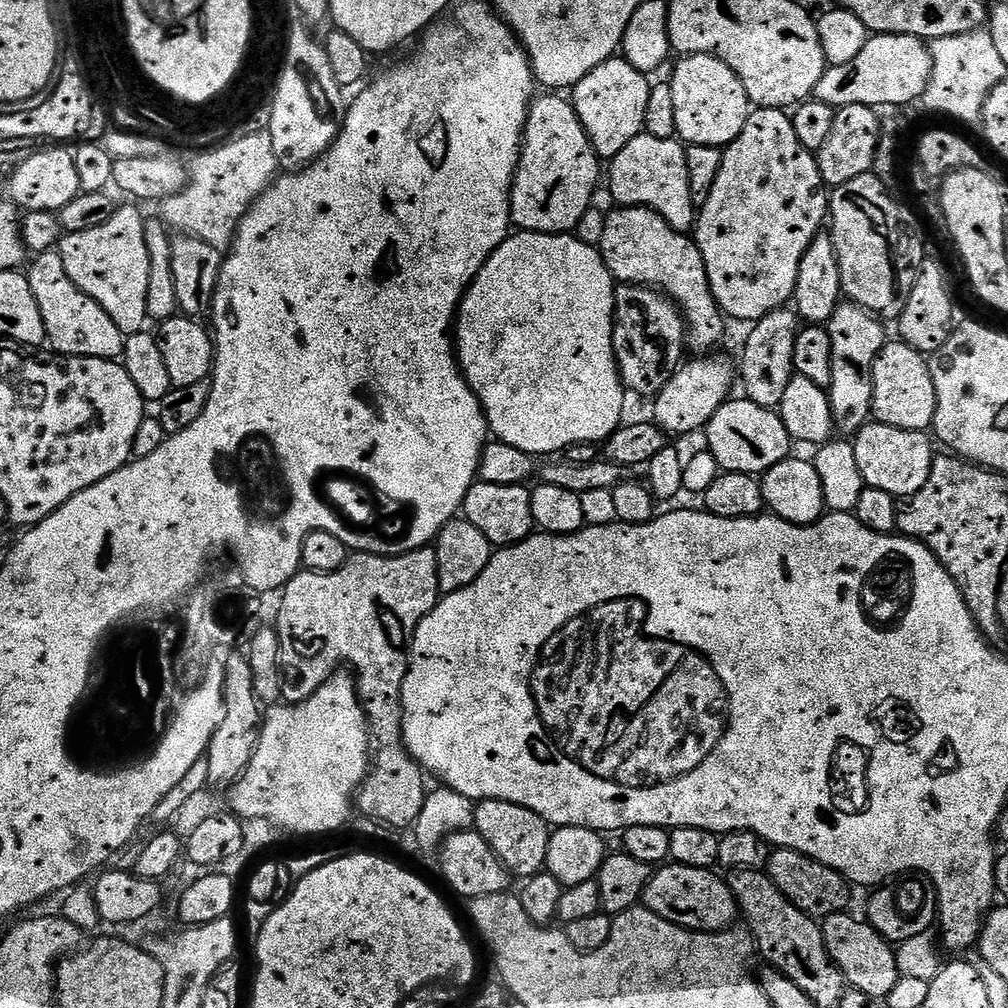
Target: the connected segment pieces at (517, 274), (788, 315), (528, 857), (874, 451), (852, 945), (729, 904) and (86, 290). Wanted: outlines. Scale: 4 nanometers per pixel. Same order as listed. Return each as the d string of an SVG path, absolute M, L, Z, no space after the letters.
M517 231L509 235L508 239L502 242L502 246L494 250L494 254L490 254L486 266L478 270L478 274L472 279L472 284L464 292L464 297L460 299L460 311L456 313L454 325L454 347L456 359L460 362L460 370L479 398L480 405L484 407L484 417L488 420L491 435L497 441L517 447L533 458L540 458L547 452L563 453L575 444L599 445L621 427L625 419L623 416L626 389L620 378L612 345L612 315L617 287L617 281L612 279L606 262L600 256L599 247L582 242L574 234Z
M785 306L766 314L751 325L744 357L738 360L738 376L744 380L747 399L763 408L779 409L782 393L790 386L794 375L794 342L798 331L798 317L791 307Z
M482 800L476 804L474 828L482 834L482 838L486 838L490 850L494 850L513 877L535 876L545 867L550 825L547 820L534 814L534 810L526 810L526 806L518 806L514 802Z
M869 422L860 427L851 443L858 470L867 487L886 490L886 494L897 498L907 498L918 494L918 490L926 486L934 459L934 440L928 432L902 430L898 426Z
M847 911L839 912L833 916L825 916L822 920L824 941L830 958L840 968L845 981L855 991L886 998L890 990L894 990L894 982L900 980L900 971L896 965L896 948L885 940L878 930L874 930L867 919L848 916Z
M675 862L665 863L653 871L642 897L643 907L658 914L674 926L682 926L695 932L727 932L738 920L736 899L730 890L727 879L711 868L682 866Z
M120 206L110 222L102 222L102 226L94 226L94 230L82 230L82 234L69 232L58 245L70 282L74 282L82 294L90 294L90 298L110 314L114 326L118 326L125 337L145 331L149 323L146 290L150 286L150 254L144 237L145 219L145 213L138 209Z

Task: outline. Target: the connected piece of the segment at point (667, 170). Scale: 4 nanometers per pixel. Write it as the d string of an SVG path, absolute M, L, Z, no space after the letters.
M641 134L626 150L610 161L606 172L606 188L612 191L617 205L626 208L654 210L671 228L688 234L693 231L698 209L690 194L690 178L686 170L686 148L679 139L667 140Z

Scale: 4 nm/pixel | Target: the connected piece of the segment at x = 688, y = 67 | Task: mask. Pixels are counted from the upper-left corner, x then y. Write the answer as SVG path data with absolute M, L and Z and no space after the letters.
M694 54L677 59L670 83L674 94L674 122L676 135L685 145L701 144L724 148L732 144L742 126L746 126L750 105L746 86L726 66L724 60L710 54Z

